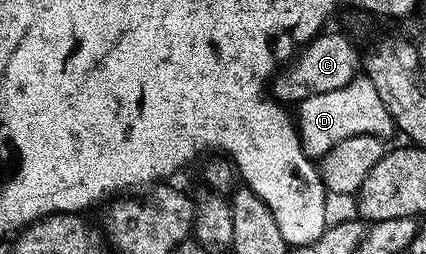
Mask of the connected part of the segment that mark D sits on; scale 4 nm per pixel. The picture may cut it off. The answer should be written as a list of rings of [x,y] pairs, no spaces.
[[[365,77],[353,79],[344,85],[344,89],[313,95],[297,104],[296,122],[304,153],[312,161],[322,160],[330,149],[353,135],[387,137],[396,131],[388,109],[384,109],[384,101],[380,101],[380,93],[376,93],[376,85],[372,85],[372,81]]]

